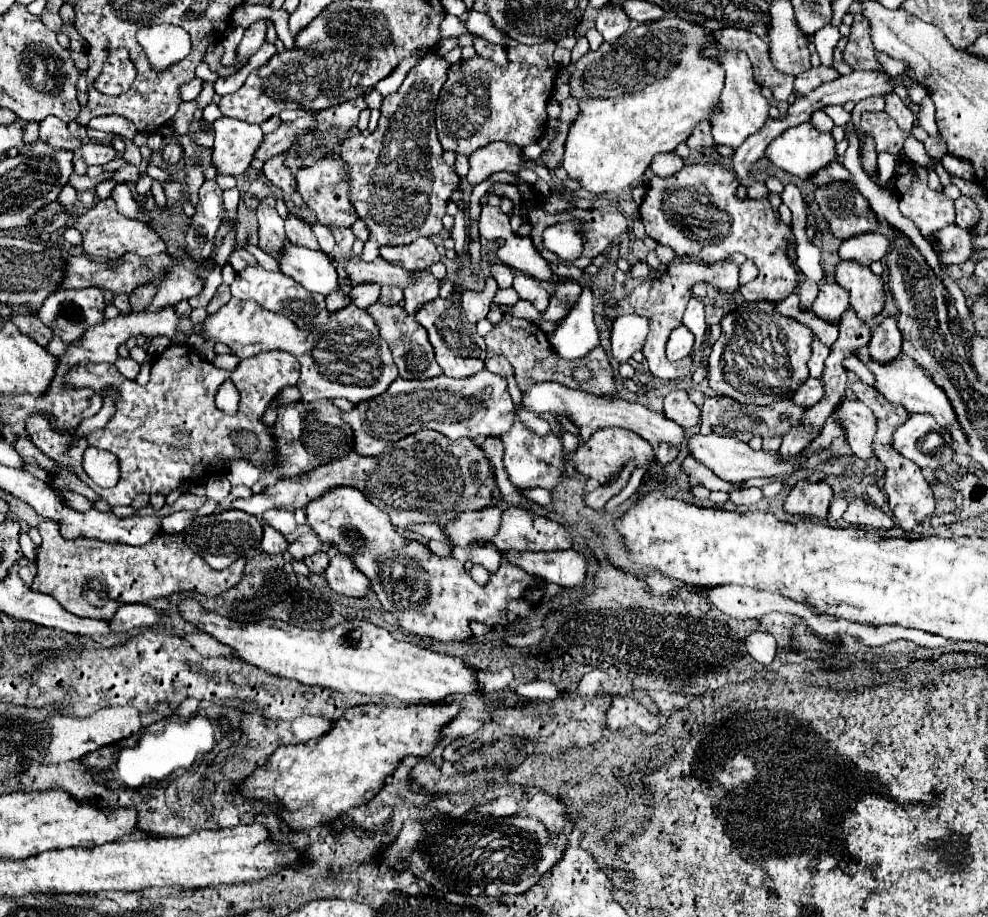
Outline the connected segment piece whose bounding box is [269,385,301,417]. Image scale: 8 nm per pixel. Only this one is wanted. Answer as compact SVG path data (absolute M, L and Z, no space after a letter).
M291 385L291 387L283 387L277 397L271 401L269 405L269 415L271 417L277 417L277 411L283 407L283 405L291 405L291 403L297 403L301 399L301 391L297 389L297 385Z

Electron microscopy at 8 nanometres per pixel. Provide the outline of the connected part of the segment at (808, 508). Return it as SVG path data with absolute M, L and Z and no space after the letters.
M797 481L789 497L785 499L785 513L825 519L829 515L831 497L833 491L827 483Z

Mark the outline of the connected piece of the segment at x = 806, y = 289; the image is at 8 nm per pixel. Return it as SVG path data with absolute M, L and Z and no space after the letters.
M803 285L803 287L801 287L801 293L799 293L799 297L801 297L801 307L809 309L815 295L817 295L817 285Z

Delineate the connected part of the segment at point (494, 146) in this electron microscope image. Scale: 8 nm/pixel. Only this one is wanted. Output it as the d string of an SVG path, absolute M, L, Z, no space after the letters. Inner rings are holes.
M499 141L499 143L489 143L487 147L475 151L469 157L469 163L471 163L471 169L467 173L467 181L471 185L477 185L485 181L489 175L499 171L507 171L515 175L519 169L523 169L525 157L519 145Z

